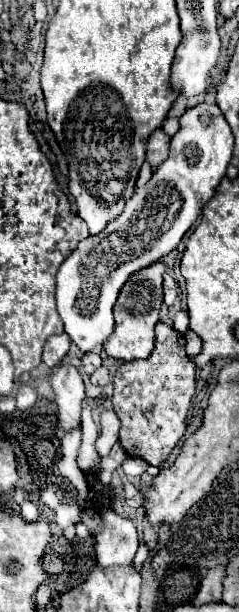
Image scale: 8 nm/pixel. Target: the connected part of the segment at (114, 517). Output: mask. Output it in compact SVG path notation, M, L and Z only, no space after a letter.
M107 507L102 511L104 528L96 536L94 558L102 568L108 566L132 566L138 548L138 534L132 520L122 518Z

